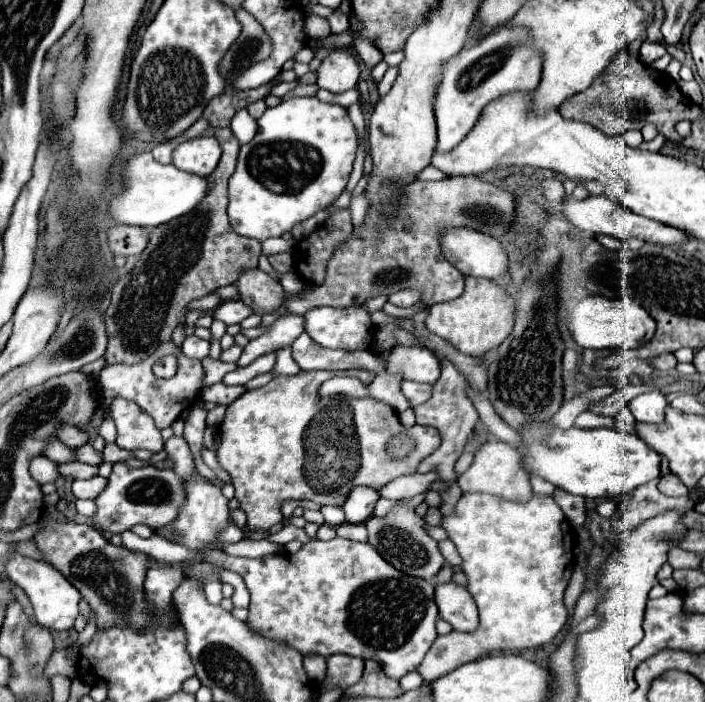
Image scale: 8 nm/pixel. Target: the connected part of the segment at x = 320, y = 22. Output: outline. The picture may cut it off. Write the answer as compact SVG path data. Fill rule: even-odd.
M308 15L304 21L304 33L310 39L324 39L330 35L330 25L324 17L316 17L316 15Z

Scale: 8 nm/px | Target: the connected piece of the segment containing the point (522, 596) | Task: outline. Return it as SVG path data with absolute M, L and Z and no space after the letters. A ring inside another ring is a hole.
M462 493L454 511L440 519L440 527L446 529L448 539L456 545L462 557L462 571L468 577L470 595L480 611L480 627L478 631L464 635L452 631L442 635L430 647L426 659L418 667L422 671L424 681L438 679L456 667L474 661L490 651L510 651L510 649L532 649L544 643L550 643L558 631L568 621L568 611L564 607L564 591L568 587L572 575L572 549L576 545L576 533L562 513L562 521L552 513L562 513L562 509L554 503L550 495L534 493L528 501L508 501L488 493Z

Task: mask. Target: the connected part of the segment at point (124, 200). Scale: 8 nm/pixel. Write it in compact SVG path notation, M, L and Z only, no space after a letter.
M142 153L132 157L124 167L126 189L110 203L110 215L120 225L138 225L138 227L156 227L168 223L176 217L190 213L208 193L206 177L194 173L184 173L174 165L162 165L152 159L152 153Z

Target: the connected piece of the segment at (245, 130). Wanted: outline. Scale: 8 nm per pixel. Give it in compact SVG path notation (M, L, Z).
M240 109L236 111L236 115L232 117L232 123L230 123L230 129L234 131L236 139L240 143L248 143L252 137L254 137L254 131L258 129L256 121L250 117L250 113L246 109Z

